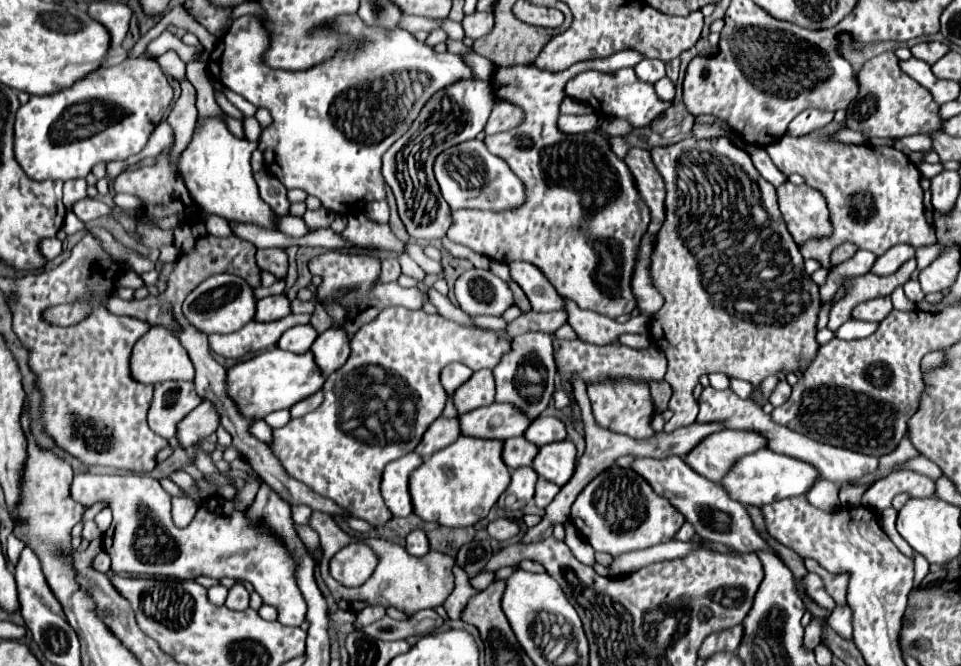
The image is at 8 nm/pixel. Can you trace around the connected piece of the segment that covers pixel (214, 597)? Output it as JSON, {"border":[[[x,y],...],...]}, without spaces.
{"border":[[[214,585],[214,587],[208,589],[208,601],[210,601],[212,605],[224,605],[226,595],[228,595],[228,589],[222,587],[222,585]]]}

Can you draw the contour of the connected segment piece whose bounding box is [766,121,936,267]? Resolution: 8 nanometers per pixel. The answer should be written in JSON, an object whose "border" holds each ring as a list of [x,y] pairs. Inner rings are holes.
{"border":[[[832,121],[824,131],[810,133],[810,137],[796,139],[784,135],[780,141],[768,145],[766,149],[774,165],[784,171],[784,175],[802,175],[812,189],[816,187],[824,193],[824,199],[828,203],[832,233],[804,241],[800,245],[804,259],[818,259],[826,267],[830,251],[842,243],[854,243],[856,247],[872,251],[874,255],[882,255],[898,243],[908,243],[914,249],[934,245],[936,235],[932,225],[928,225],[928,221],[924,219],[920,173],[916,165],[890,145],[870,147],[826,141],[826,135],[836,131],[838,127],[844,127],[844,123]]]}

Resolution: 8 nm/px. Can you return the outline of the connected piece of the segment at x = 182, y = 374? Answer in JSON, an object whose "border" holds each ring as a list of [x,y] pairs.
{"border":[[[152,327],[132,349],[130,355],[130,373],[132,379],[144,385],[158,385],[162,381],[194,381],[194,365],[180,345],[180,341],[162,327]]]}

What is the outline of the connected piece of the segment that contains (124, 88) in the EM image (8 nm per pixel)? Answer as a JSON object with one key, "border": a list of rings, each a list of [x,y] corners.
{"border":[[[128,59],[116,67],[100,67],[72,87],[30,97],[16,113],[14,153],[34,181],[86,177],[98,161],[124,161],[136,155],[164,117],[172,87],[154,59]]]}

